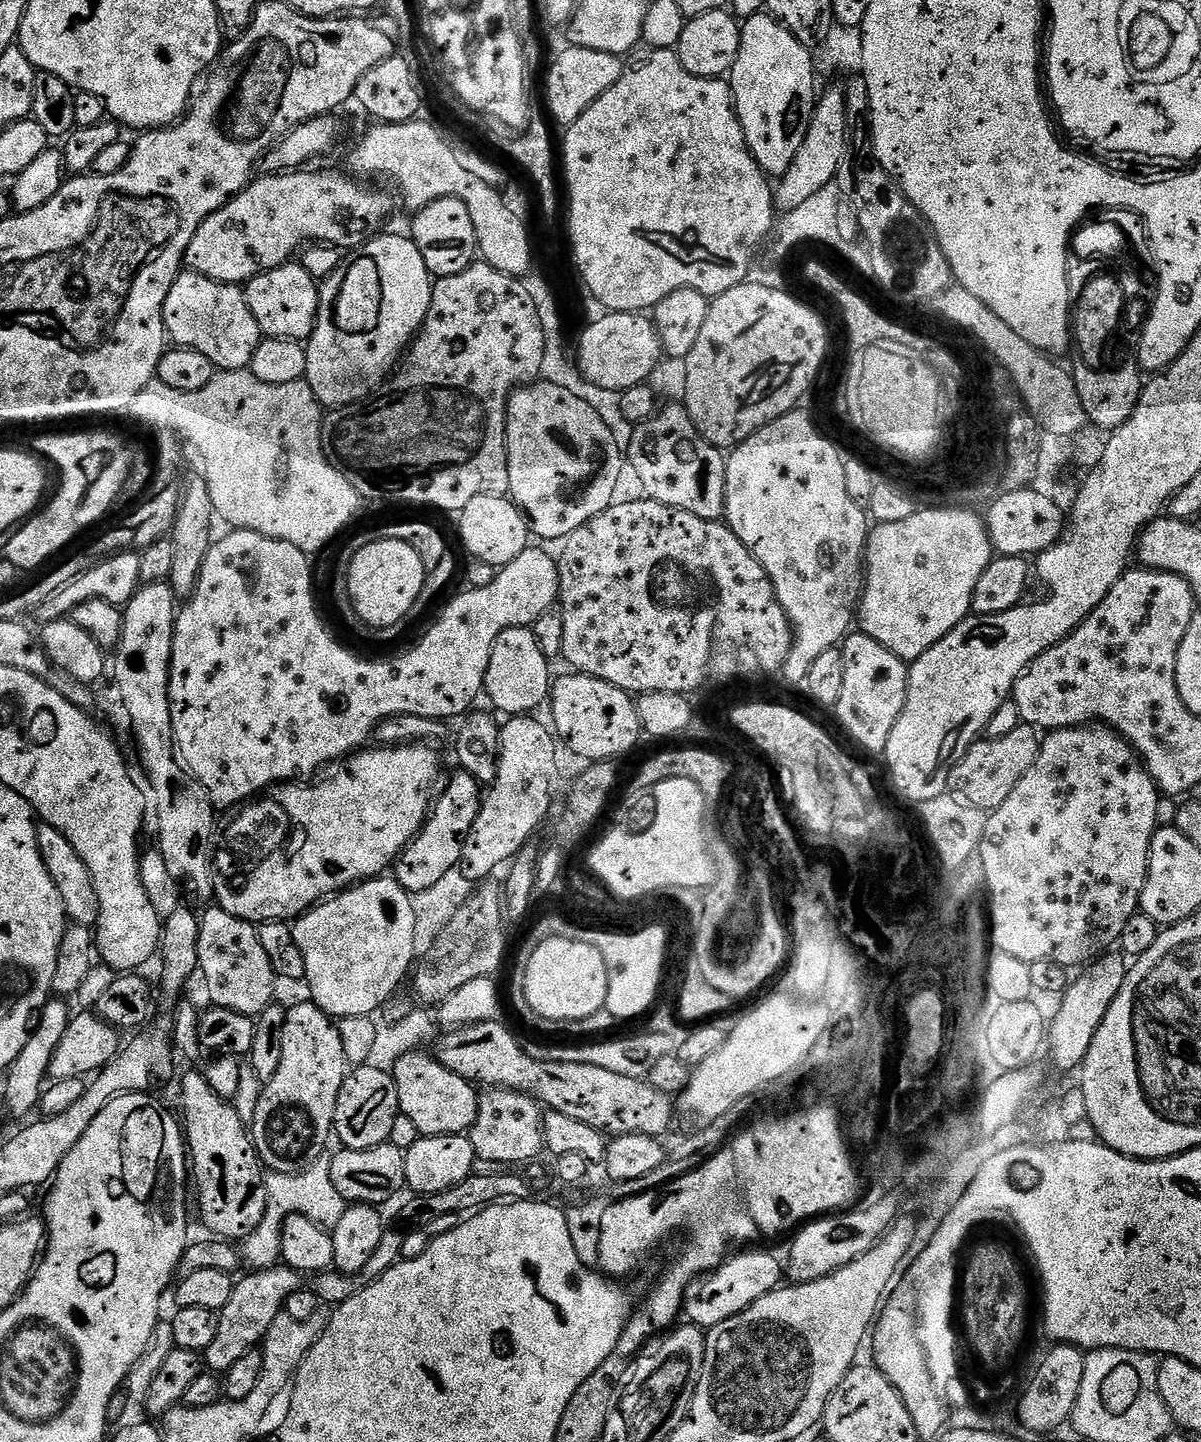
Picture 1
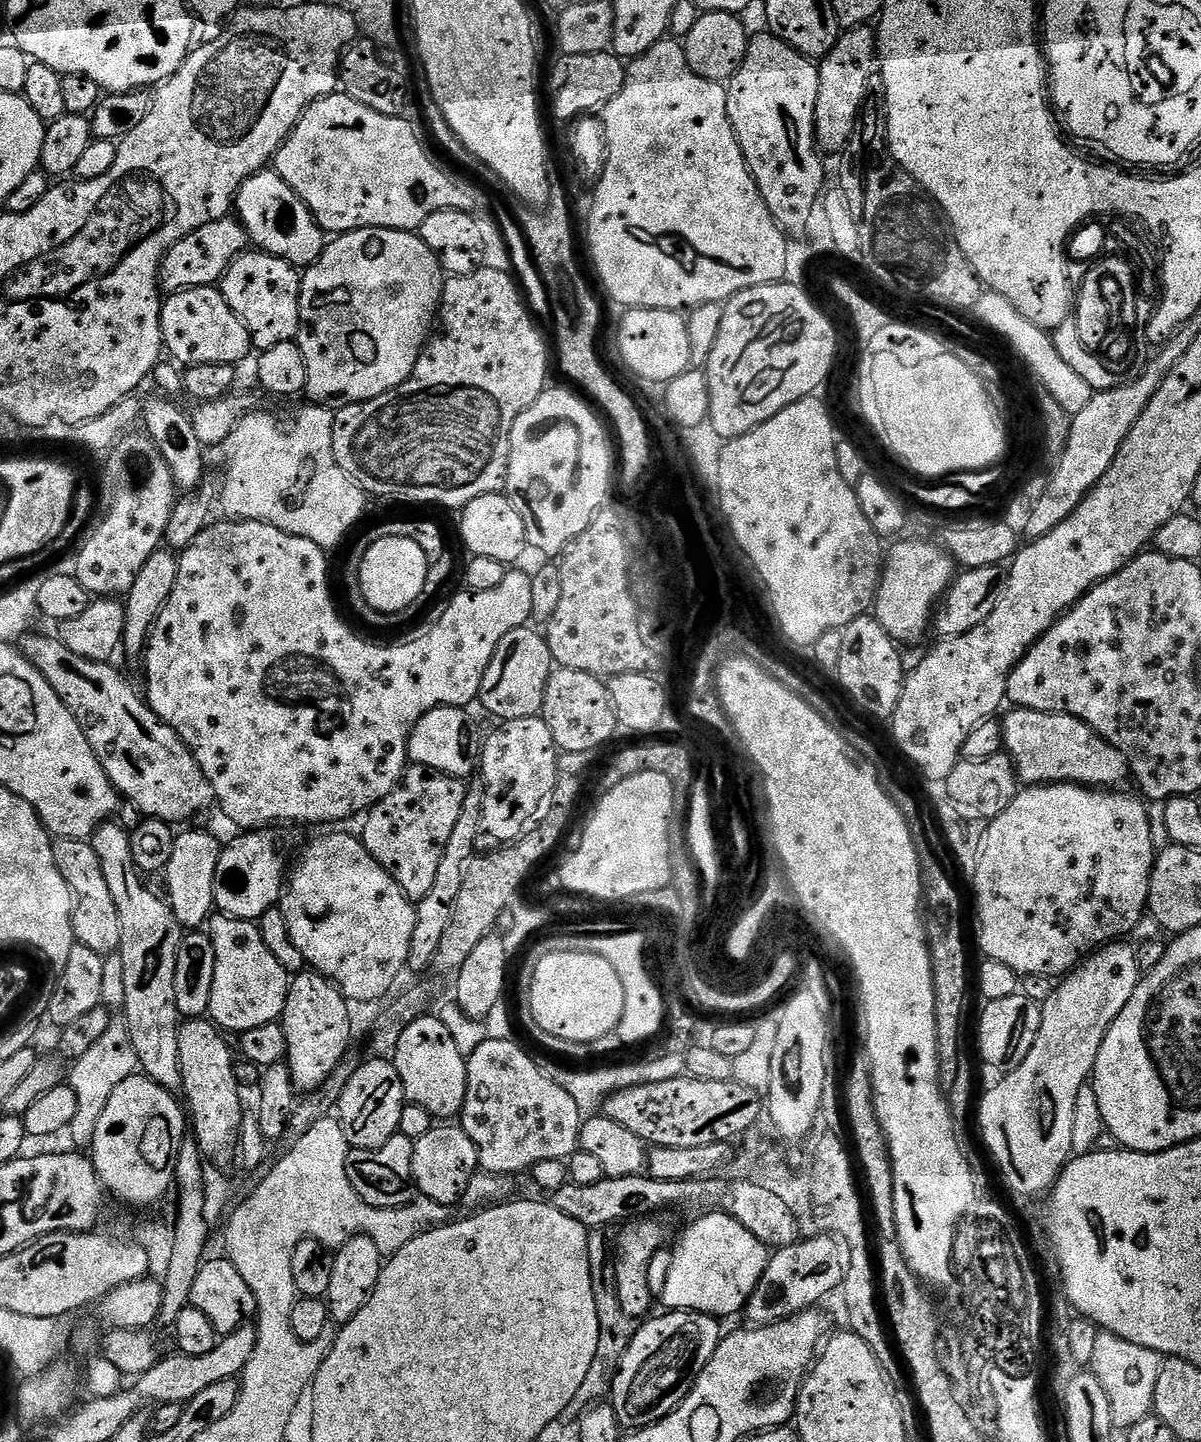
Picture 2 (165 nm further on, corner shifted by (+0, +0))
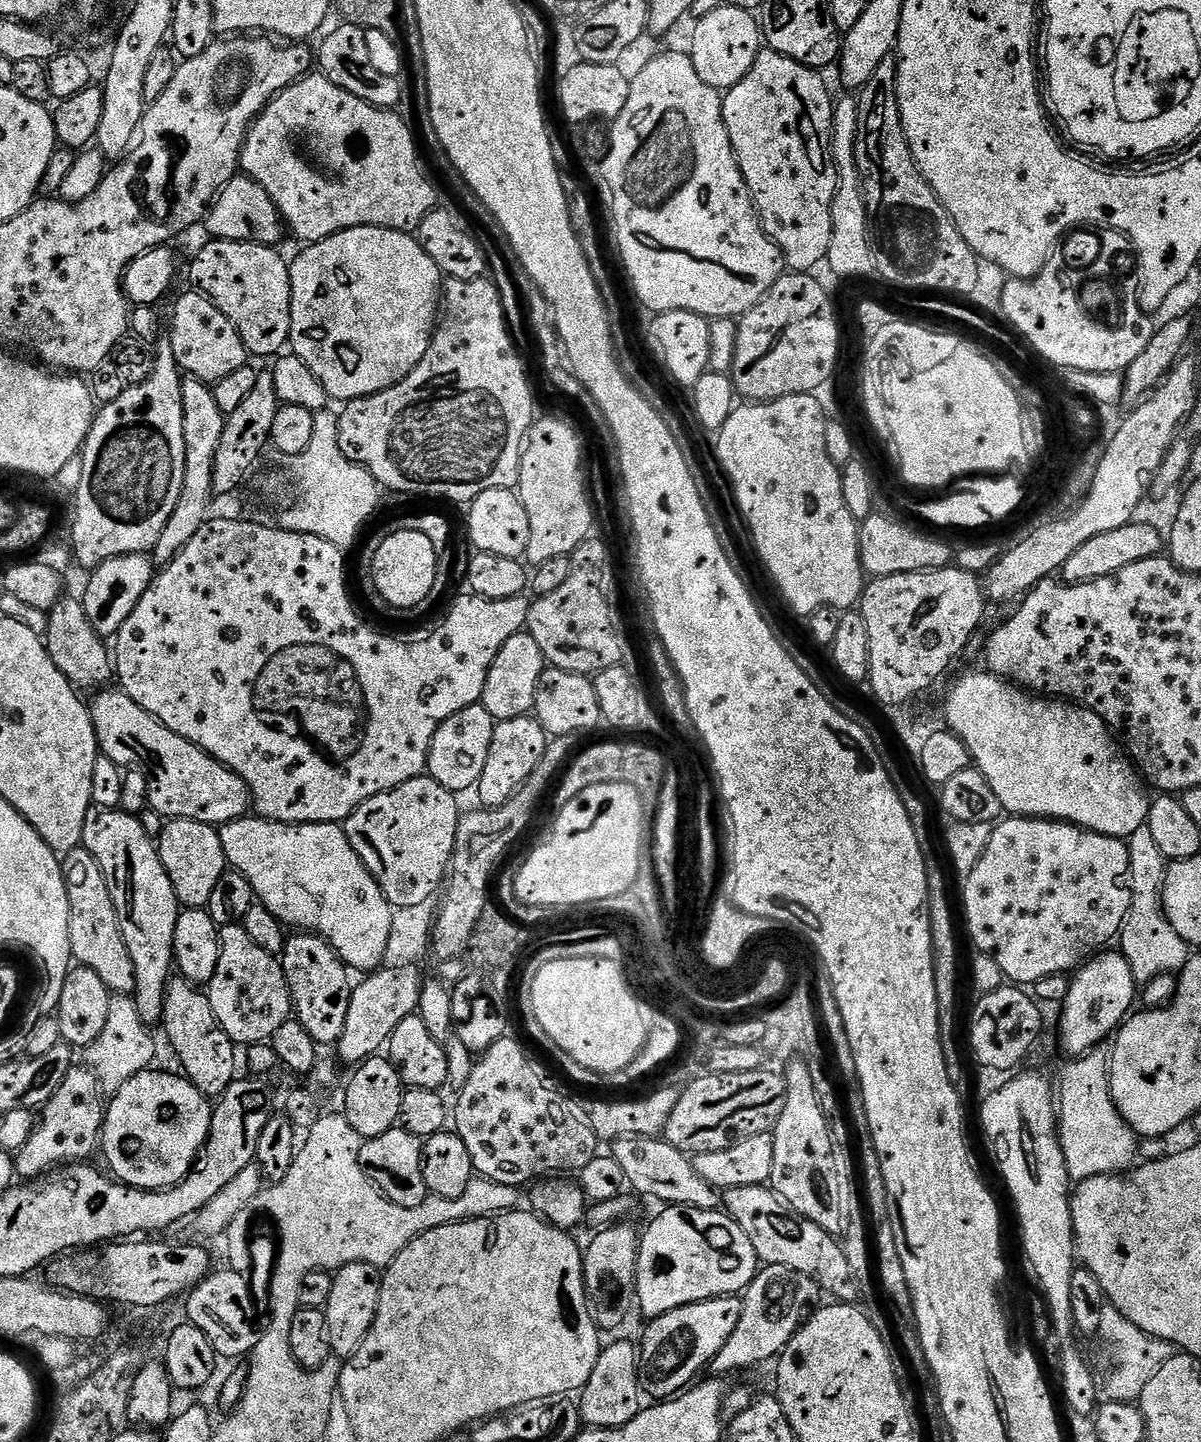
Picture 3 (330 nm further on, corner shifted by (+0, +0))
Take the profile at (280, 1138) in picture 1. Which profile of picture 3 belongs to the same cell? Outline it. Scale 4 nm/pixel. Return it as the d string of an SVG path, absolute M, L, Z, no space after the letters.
M310 932L289 935L285 939L279 962L284 968L292 995L295 1019L306 1026L306 1031L310 1033L310 1038L314 1038L317 1046L335 1045L346 1023L354 987L354 980L348 977L348 965L321 936L314 936Z

